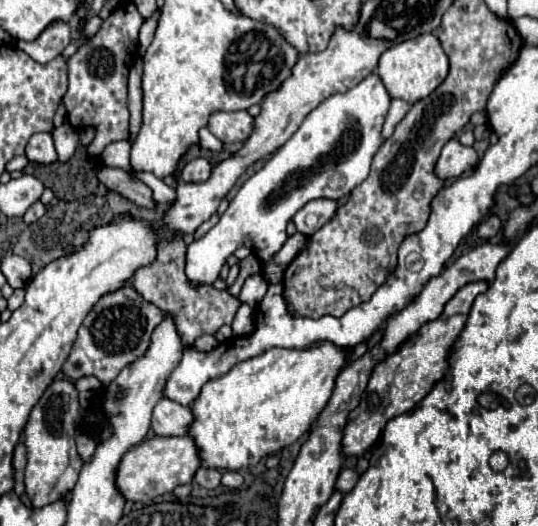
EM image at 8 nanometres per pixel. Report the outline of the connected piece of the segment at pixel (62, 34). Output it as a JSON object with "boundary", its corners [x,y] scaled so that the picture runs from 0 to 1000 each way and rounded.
{"boundary":[[[106,40],[95,44],[65,78],[35,82],[35,93],[43,93],[69,120],[91,120],[117,101],[128,78],[132,78],[132,48]]]}

